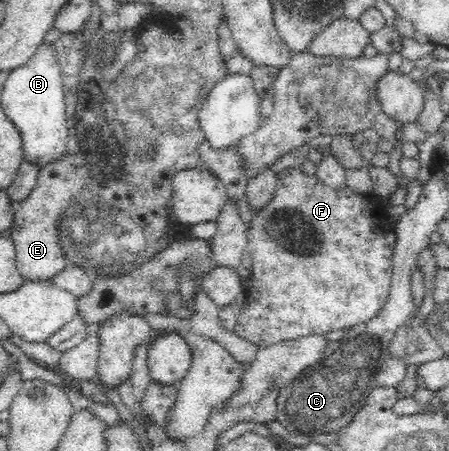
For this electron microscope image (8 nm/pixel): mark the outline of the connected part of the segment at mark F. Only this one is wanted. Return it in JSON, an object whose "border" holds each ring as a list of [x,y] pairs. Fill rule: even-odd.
{"border":[[[299,167],[285,169],[279,173],[279,176],[279,185],[277,186],[275,196],[264,207],[257,209],[248,223],[246,239],[248,240],[247,249],[252,258],[252,266],[251,272],[247,276],[251,279],[252,286],[247,289],[246,306],[241,310],[236,326],[233,329],[239,337],[244,337],[244,339],[255,343],[260,348],[269,348],[277,343],[311,334],[327,334],[336,329],[351,328],[359,323],[369,321],[377,315],[377,312],[387,301],[393,275],[392,257],[394,256],[394,250],[389,248],[387,242],[385,242],[383,235],[386,232],[381,229],[383,221],[381,221],[381,215],[379,215],[379,211],[383,207],[379,207],[377,199],[371,201],[367,197],[357,195],[357,192],[354,192],[348,186],[341,190],[330,188],[323,184],[316,175],[307,177]]]}

